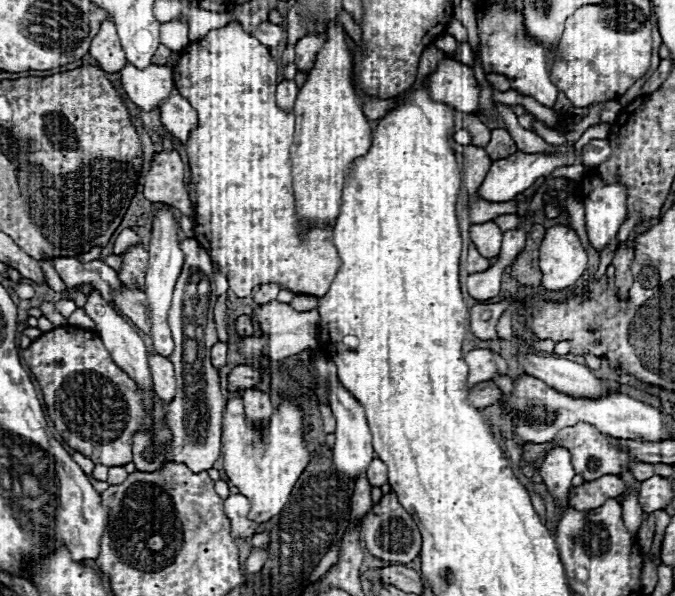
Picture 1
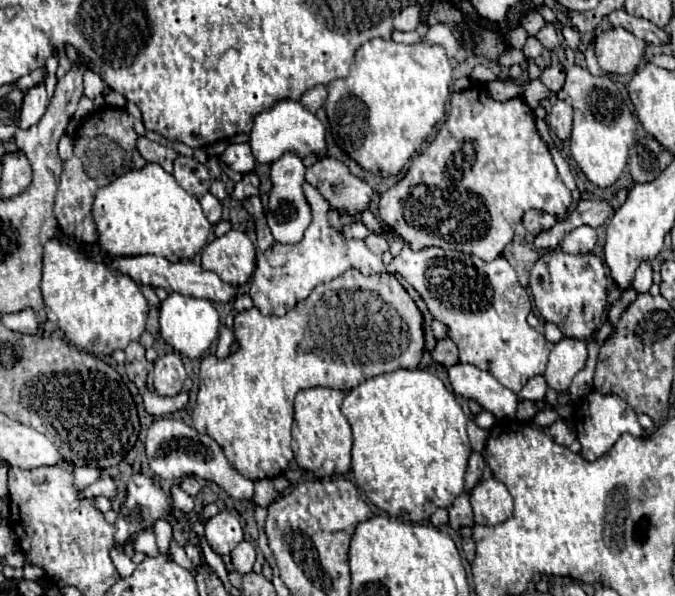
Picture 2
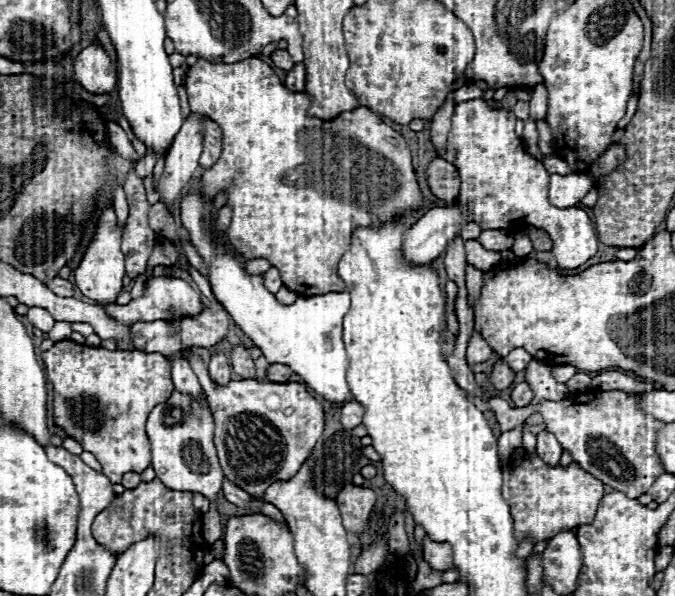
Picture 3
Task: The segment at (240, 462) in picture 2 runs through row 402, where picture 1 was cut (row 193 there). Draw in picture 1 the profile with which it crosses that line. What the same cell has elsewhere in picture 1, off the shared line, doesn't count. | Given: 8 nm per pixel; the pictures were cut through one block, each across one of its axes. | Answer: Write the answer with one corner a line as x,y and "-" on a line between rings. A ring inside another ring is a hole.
230,22
224,28
218,30
210,30
202,40
192,42
188,48
184,48
180,52
180,60
174,66
174,84
180,90
180,94
198,110
198,126
192,130
192,134
188,136
186,142
186,152
188,152
188,162
190,162
190,170
192,170
192,180
196,182
196,216
194,216
194,238
200,242
202,248
208,250
212,262
216,264
216,268
224,274
224,268
228,270
228,284
230,290
244,298
250,296
252,290
256,286
262,284
278,284
282,290
290,290
294,294
308,294
308,296
324,296
332,284
332,278
336,276
338,268
340,268
340,258
336,254
336,248
332,244
332,226
326,228
310,228
306,230
302,236
298,234
300,224
296,220
294,214
294,194
292,189
292,164
290,164
290,144
293,142
295,132
295,116
293,112
282,112
276,106
276,84
278,84
278,64
276,60
270,56
268,48
264,44
260,44
252,34
244,32
244,28
240,26
240,22

